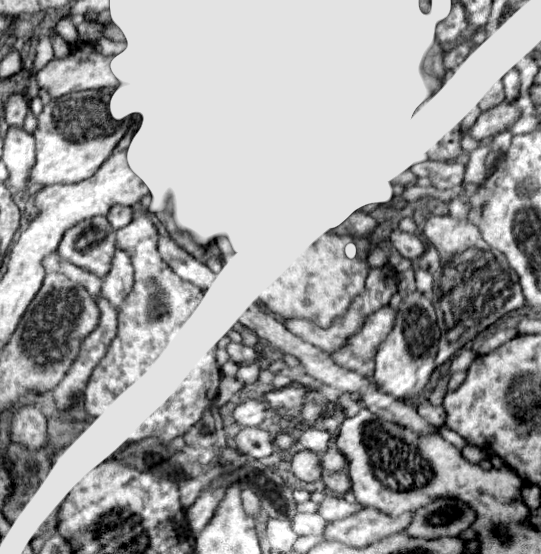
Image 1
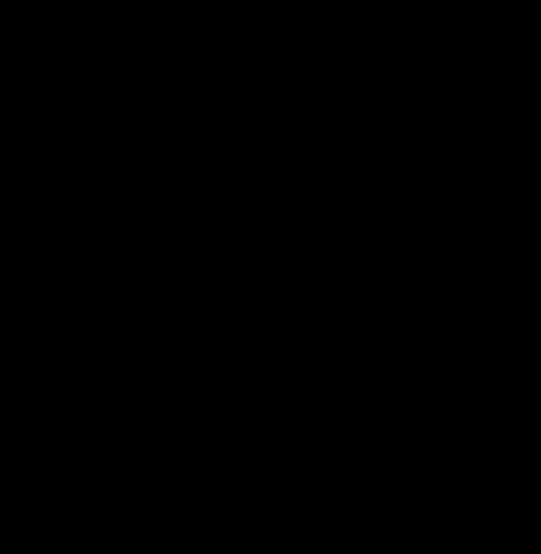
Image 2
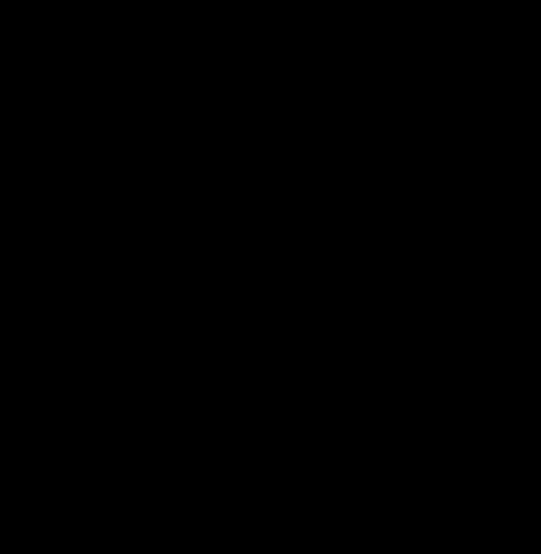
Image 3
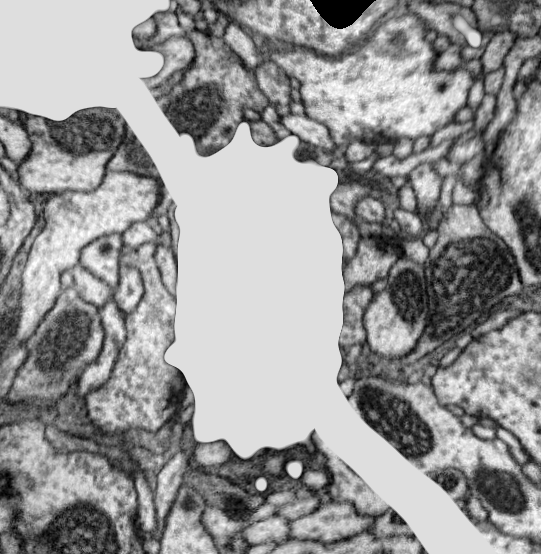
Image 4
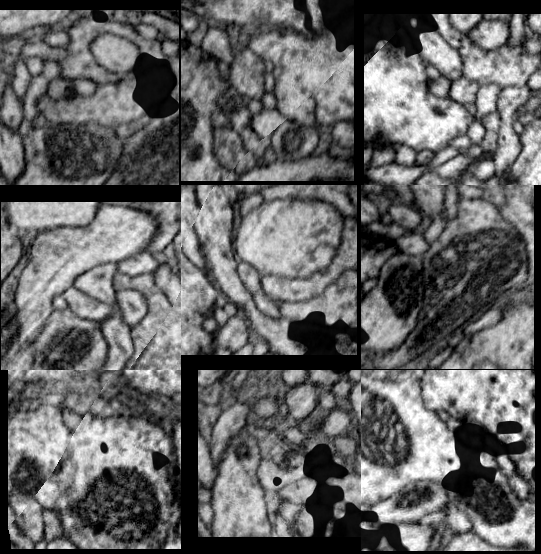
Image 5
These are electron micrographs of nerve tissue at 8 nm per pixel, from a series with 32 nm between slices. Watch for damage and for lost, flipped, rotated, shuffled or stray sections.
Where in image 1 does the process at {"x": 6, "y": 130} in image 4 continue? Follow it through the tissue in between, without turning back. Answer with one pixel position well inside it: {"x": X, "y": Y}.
{"x": 19, "y": 144}

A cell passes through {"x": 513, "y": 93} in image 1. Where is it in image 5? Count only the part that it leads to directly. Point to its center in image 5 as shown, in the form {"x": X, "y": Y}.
{"x": 509, "y": 67}

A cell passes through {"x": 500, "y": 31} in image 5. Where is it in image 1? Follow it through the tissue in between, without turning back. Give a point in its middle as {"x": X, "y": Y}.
{"x": 451, "y": 22}

